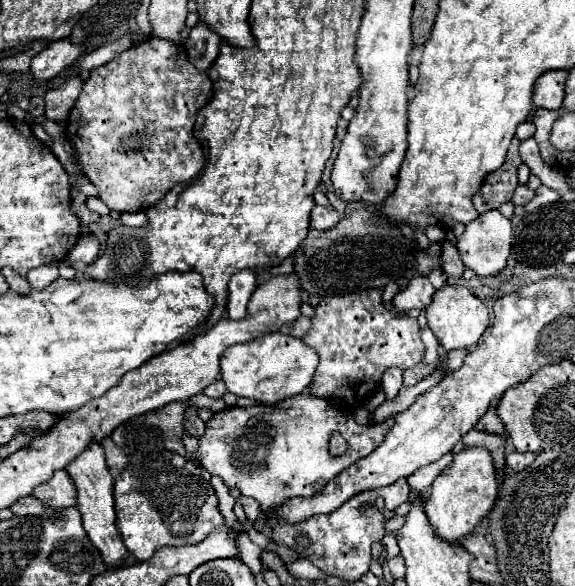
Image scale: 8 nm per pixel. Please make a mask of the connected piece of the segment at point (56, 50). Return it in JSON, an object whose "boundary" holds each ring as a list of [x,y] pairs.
{"boundary":[[[56,40],[50,42],[40,54],[36,54],[30,62],[30,74],[34,78],[34,84],[48,82],[50,78],[58,76],[68,64],[72,64],[80,54],[84,52],[82,46],[68,44],[68,40]]]}

